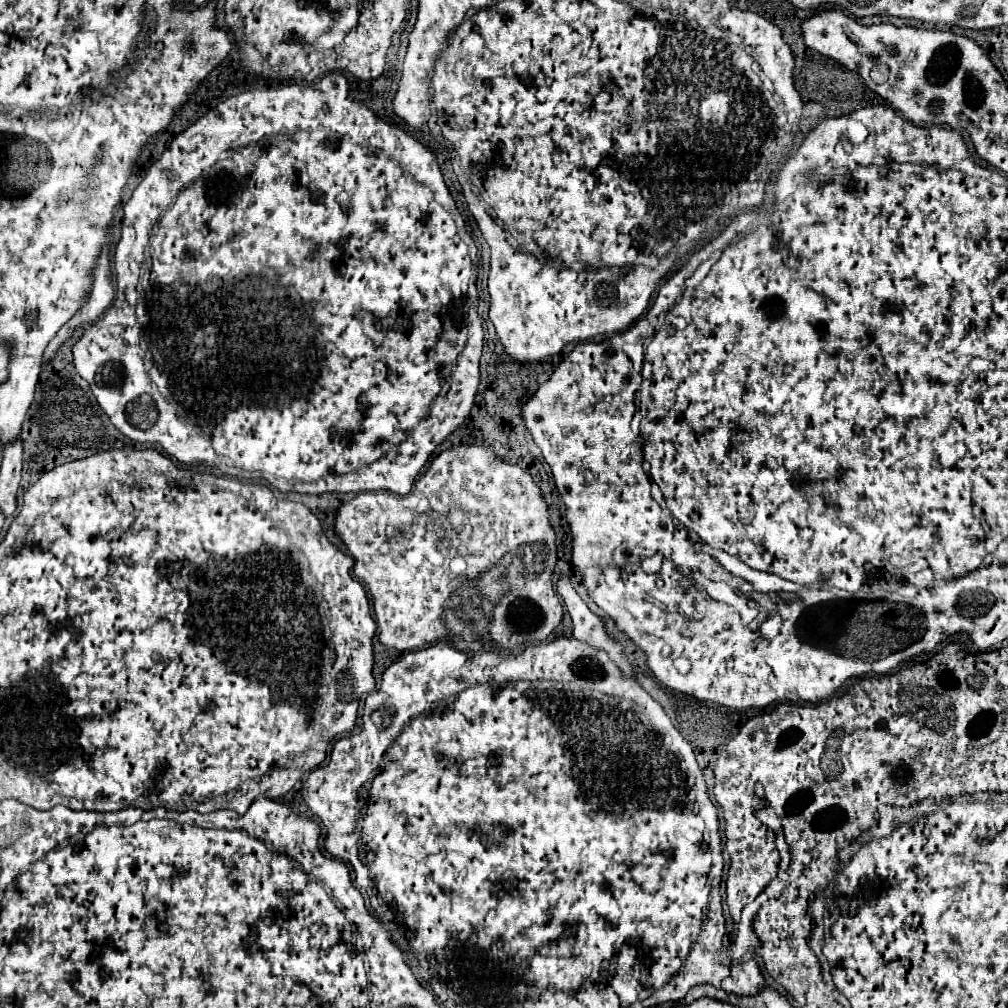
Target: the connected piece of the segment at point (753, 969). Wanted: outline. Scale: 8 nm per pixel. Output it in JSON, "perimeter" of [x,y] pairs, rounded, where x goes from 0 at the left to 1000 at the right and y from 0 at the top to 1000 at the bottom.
{"perimeter":[[[749,951],[725,957],[725,967],[715,973],[715,981],[729,987],[749,987],[759,977],[755,961]]]}

